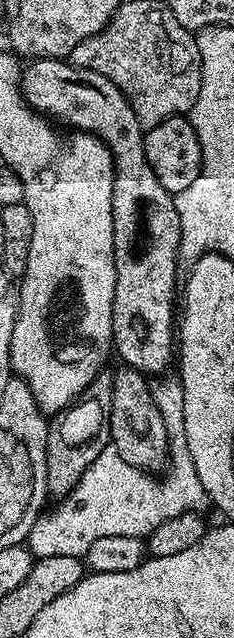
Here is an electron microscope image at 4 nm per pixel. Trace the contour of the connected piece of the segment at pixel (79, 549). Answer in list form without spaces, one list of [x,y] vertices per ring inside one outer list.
[[[172,379],[156,384],[153,392],[161,411],[161,419],[165,419],[167,428],[167,477],[158,481],[151,477],[155,475],[150,472],[133,467],[133,463],[125,463],[125,459],[121,459],[121,455],[113,447],[101,451],[101,455],[93,459],[85,475],[81,475],[77,487],[73,487],[71,494],[56,504],[59,506],[55,513],[44,512],[37,523],[33,523],[25,545],[36,558],[49,555],[73,555],[82,558],[89,547],[93,547],[97,539],[105,539],[105,535],[129,535],[145,539],[154,529],[161,527],[165,519],[198,513],[208,508],[207,492],[205,487],[201,487],[201,479],[197,479],[197,471],[193,467],[193,459],[189,455],[185,439],[183,386],[178,380]]]

